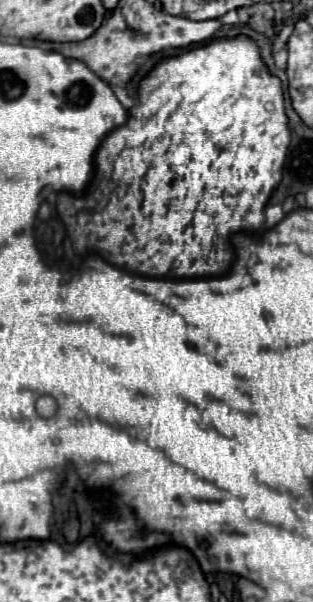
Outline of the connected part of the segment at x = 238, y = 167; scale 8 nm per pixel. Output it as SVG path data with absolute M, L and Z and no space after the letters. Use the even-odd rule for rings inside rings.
M237 34L233 38L215 38L205 46L193 48L179 56L163 58L155 64L155 68L139 82L137 88L137 104L127 110L129 118L123 126L111 130L107 138L95 152L93 158L93 178L89 188L81 196L73 196L69 192L61 192L57 198L57 212L63 220L67 234L71 236L75 250L85 252L85 248L105 262L129 272L147 278L201 278L201 276L221 276L233 262L233 248L231 248L231 234L235 232L257 232L265 222L265 206L281 182L283 176L283 162L287 156L287 148L291 142L289 118L285 114L285 100L281 90L281 80L273 76L263 58L257 42L247 34Z

